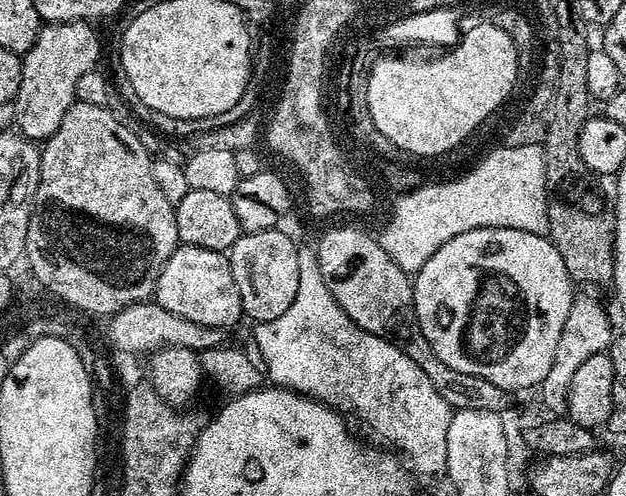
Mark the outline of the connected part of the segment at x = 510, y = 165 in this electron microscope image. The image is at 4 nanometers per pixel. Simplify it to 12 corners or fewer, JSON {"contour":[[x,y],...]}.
{"contour":[[500,146],[398,195],[381,245],[415,274],[476,228],[549,230],[545,149]]}

